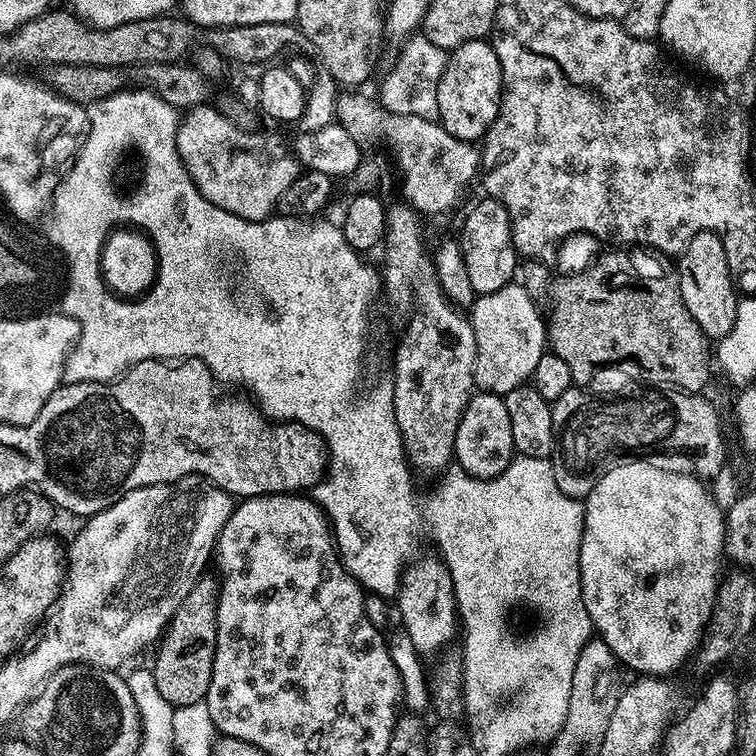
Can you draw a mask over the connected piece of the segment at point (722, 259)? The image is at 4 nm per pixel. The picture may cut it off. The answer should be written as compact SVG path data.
M699 232L690 240L683 252L679 253L678 260L680 260L678 287L682 302L686 310L690 310L694 322L698 322L698 326L709 341L719 342L730 334L734 326L738 303L738 295L736 296L735 290L732 289L734 277L726 262L726 250L720 237L714 232Z

